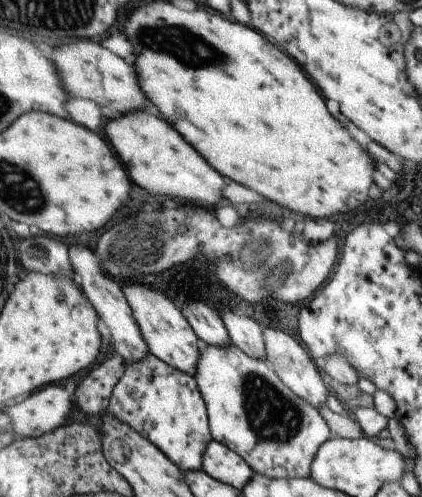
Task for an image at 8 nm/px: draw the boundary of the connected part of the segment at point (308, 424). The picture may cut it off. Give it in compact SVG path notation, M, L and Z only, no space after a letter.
M201 343L201 356L198 360L196 379L210 415L211 434L238 452L251 465L255 473L274 479L308 478L310 464L331 432L317 409L305 399L295 394L275 372L269 359L256 359L249 356L235 343L228 347Z

